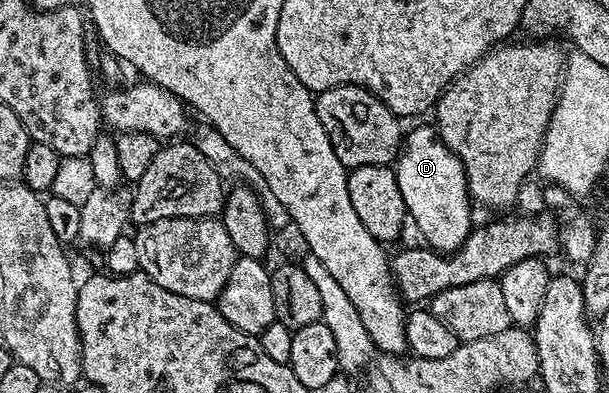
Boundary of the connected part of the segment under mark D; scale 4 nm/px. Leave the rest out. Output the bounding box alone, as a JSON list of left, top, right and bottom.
[396,126,470,251]

